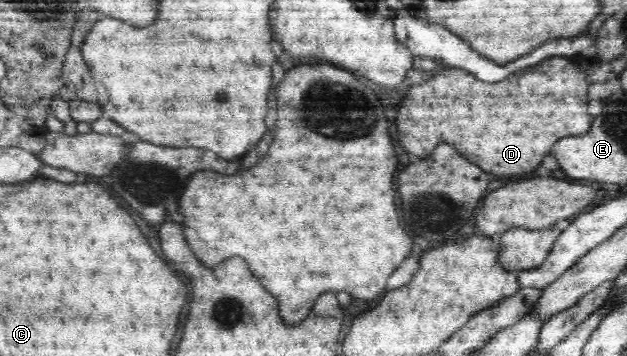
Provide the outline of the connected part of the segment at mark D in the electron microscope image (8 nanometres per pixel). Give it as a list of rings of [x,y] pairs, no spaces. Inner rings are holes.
[[[565,56],[549,57],[533,65],[533,68],[525,68],[497,84],[481,82],[473,73],[463,68],[447,68],[441,74],[433,76],[429,82],[409,88],[405,100],[399,106],[401,112],[397,114],[399,140],[403,148],[415,156],[425,156],[425,152],[429,152],[429,148],[433,148],[437,140],[449,140],[449,144],[453,144],[457,152],[461,152],[467,160],[473,160],[473,164],[481,164],[485,172],[497,178],[529,176],[551,152],[553,144],[561,140],[561,136],[569,136],[569,132],[589,132],[589,124],[593,122],[593,118],[587,116],[588,86],[585,68]],[[541,96],[545,96],[543,106],[539,102]]]

